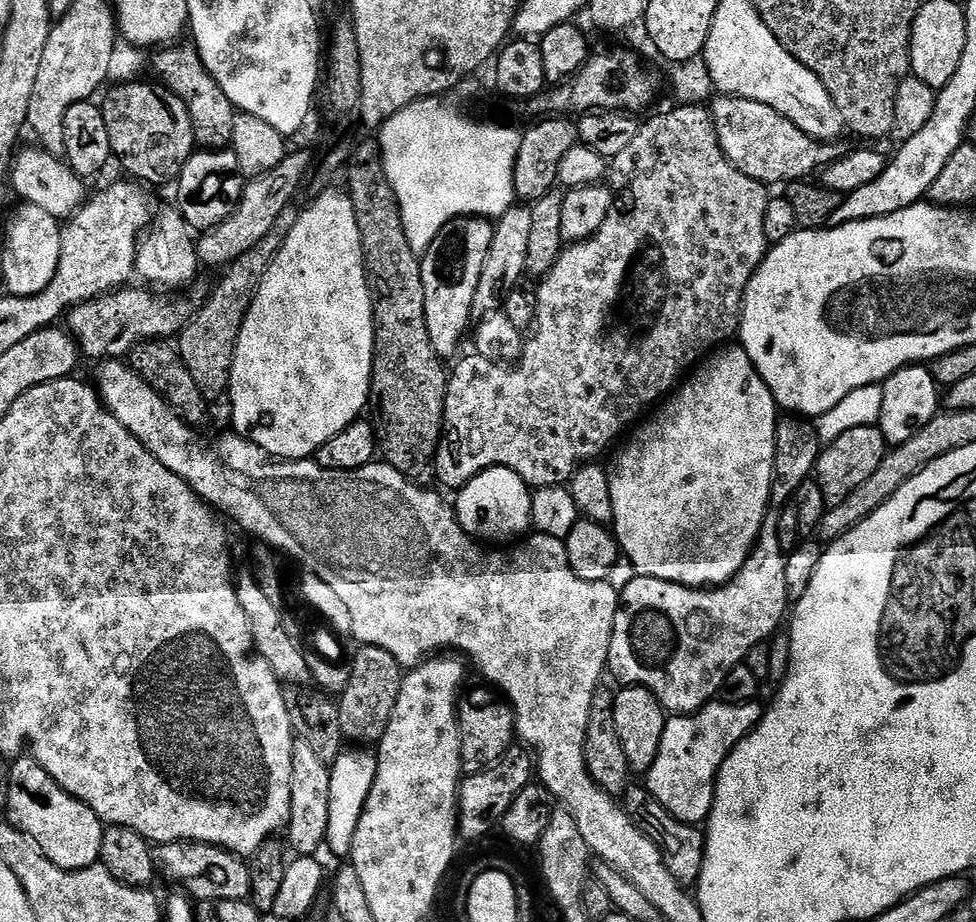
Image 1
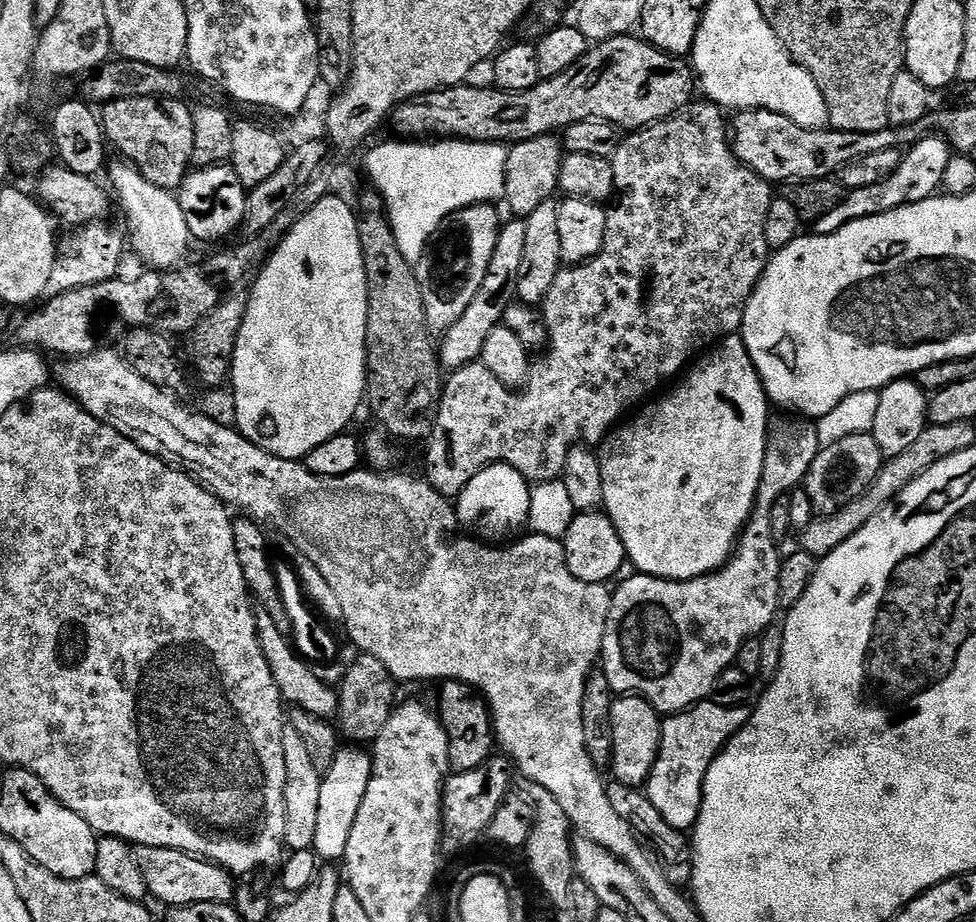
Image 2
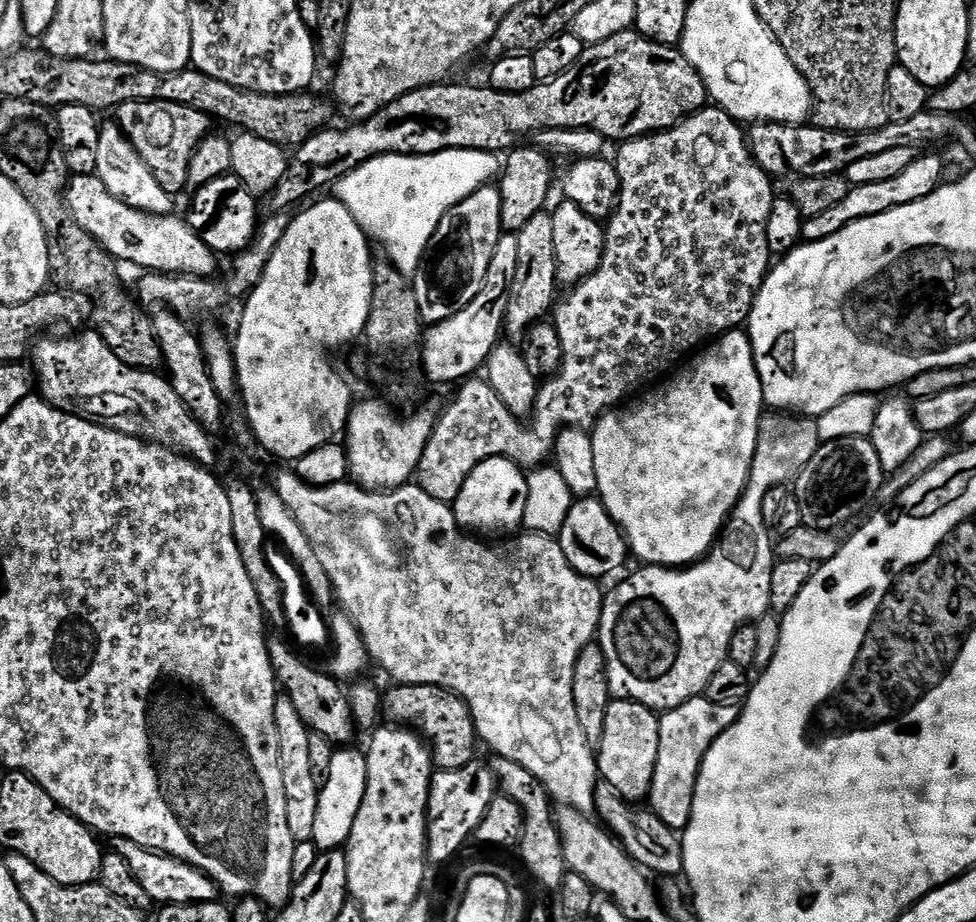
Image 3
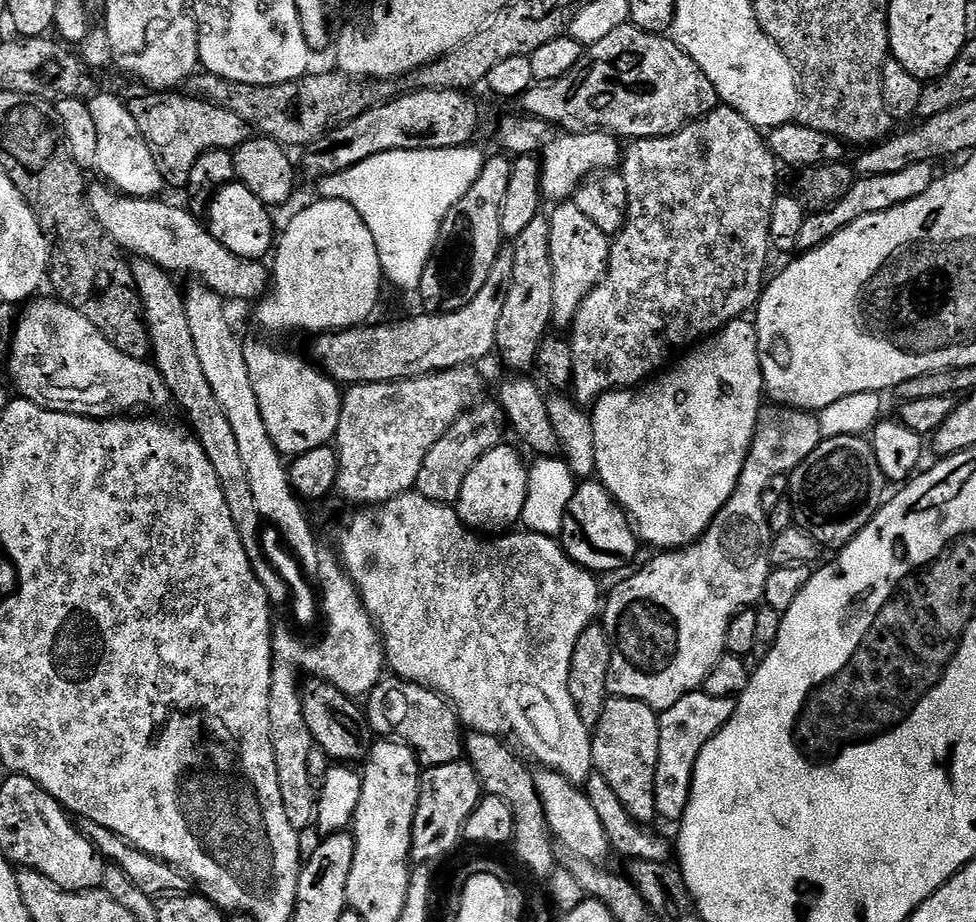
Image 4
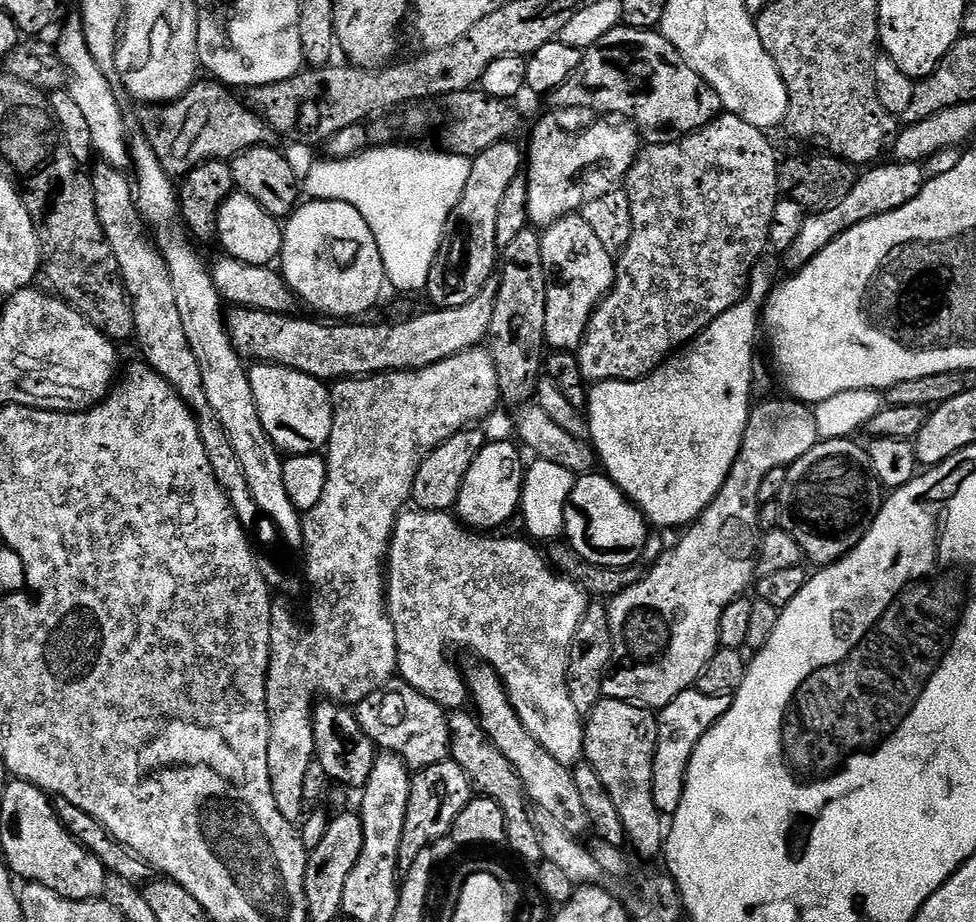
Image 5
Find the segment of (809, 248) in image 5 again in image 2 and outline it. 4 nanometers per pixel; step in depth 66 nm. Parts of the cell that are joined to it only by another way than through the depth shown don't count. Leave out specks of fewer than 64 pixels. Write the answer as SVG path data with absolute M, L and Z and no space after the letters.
M947 151L924 152L920 156L920 160L915 160L914 157L905 155L900 161L899 168L890 178L886 178L882 183L874 186L851 189L839 204L835 204L829 212L811 221L811 231L818 236L834 234L844 224L849 224L862 218L877 216L878 214L886 214L890 210L913 204L919 200L927 200L941 187L948 158L949 153Z

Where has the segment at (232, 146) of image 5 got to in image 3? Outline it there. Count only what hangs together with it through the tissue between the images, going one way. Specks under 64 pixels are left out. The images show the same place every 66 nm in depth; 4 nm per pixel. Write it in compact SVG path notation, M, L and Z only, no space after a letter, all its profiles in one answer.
M135 100L134 102L126 102L121 108L115 109L114 120L120 125L120 129L128 135L142 160L150 166L150 170L154 174L154 178L158 178L158 186L162 186L162 190L166 190L170 194L177 194L176 192L189 187L188 167L190 166L190 158L197 146L204 141L205 135L209 133L209 116L198 110L190 110L190 106L178 106L174 102L166 102L165 100L155 100L154 102Z

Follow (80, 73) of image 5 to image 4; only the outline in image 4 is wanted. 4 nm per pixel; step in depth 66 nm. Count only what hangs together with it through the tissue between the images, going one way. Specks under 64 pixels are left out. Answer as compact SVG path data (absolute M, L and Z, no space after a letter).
M108 92L95 96L87 101L90 114L94 118L94 127L98 130L95 171L101 172L105 176L103 179L120 194L128 197L159 197L159 192L165 191L166 185L150 154L150 146L146 146L146 138L142 138L142 130L138 130L138 122L134 122L134 114L130 114L123 99L120 101Z

